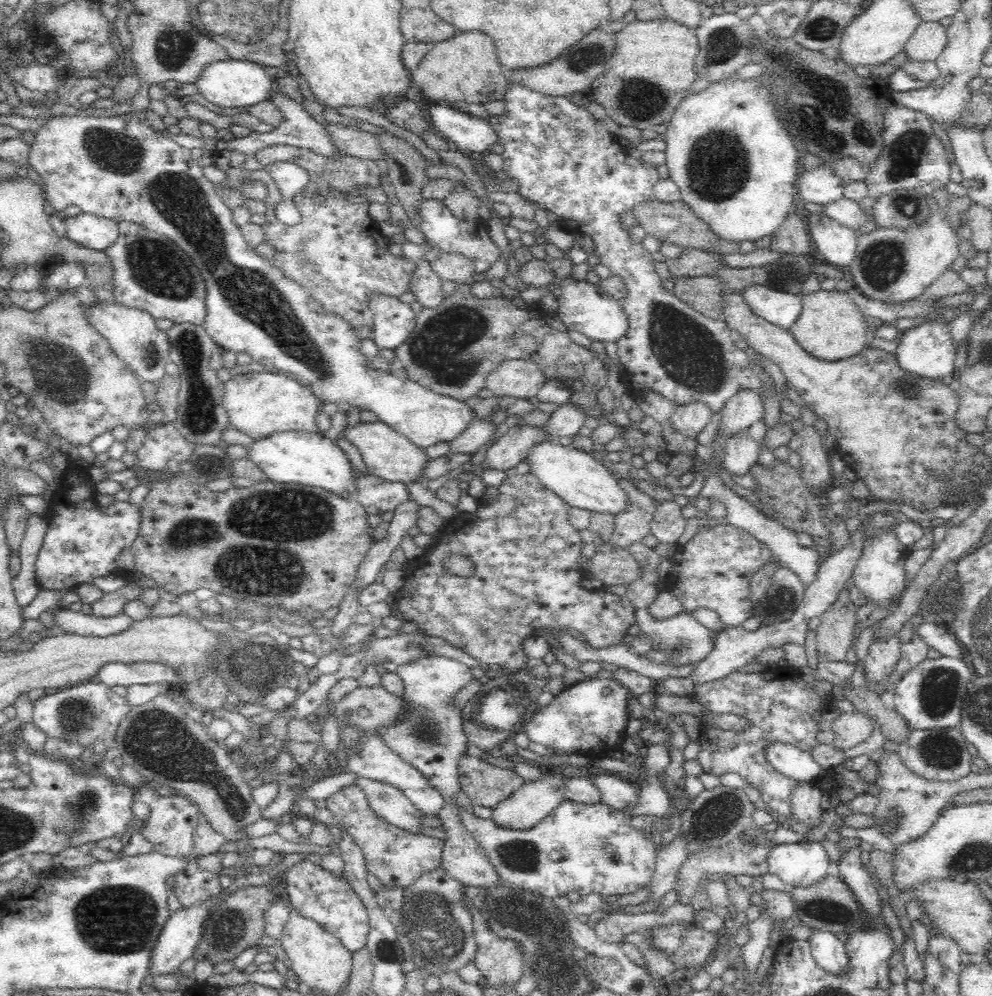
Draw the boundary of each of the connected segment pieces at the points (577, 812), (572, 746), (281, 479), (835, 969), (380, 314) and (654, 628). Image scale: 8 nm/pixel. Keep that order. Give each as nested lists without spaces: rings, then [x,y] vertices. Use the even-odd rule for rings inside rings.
[[[562,799],[562,802],[552,812],[540,820],[534,828],[515,830],[497,824],[492,817],[480,818],[474,813],[468,813],[462,807],[463,824],[474,836],[474,839],[484,849],[484,855],[498,873],[504,883],[512,887],[534,891],[538,894],[556,898],[567,896],[568,892],[586,894],[632,894],[646,888],[653,877],[658,860],[658,850],[654,838],[649,832],[632,826],[632,817],[628,811],[610,807],[608,803],[600,801],[594,804],[582,803],[572,799]]]
[[[590,678],[567,686],[554,700],[545,707],[539,708],[526,724],[525,733],[531,742],[545,746],[554,753],[576,753],[588,757],[590,760],[606,755],[613,750],[621,750],[626,737],[627,723],[630,719],[628,713],[628,688],[620,686],[616,680]]]
[[[276,431],[268,436],[253,439],[245,447],[245,457],[253,462],[267,480],[278,483],[295,483],[316,486],[348,499],[354,492],[353,471],[350,460],[333,440],[318,433],[306,431]]]
[[[812,929],[808,941],[815,961],[824,972],[830,975],[846,975],[851,970],[845,942],[840,941],[836,933]]]
[[[372,292],[367,303],[375,328],[371,338],[379,349],[400,347],[416,326],[417,313],[412,306],[398,297],[379,292]]]
[[[635,608],[634,614],[640,629],[652,637],[652,652],[646,654],[646,657],[656,663],[672,661],[678,665],[689,662],[698,664],[712,650],[714,642],[711,642],[709,629],[698,623],[690,614],[680,612],[664,620],[652,618],[645,608]]]

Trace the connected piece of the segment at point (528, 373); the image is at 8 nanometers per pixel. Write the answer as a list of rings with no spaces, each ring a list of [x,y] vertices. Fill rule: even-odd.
[[[509,359],[487,376],[487,387],[494,396],[513,396],[529,400],[537,396],[546,382],[541,368],[532,360]]]

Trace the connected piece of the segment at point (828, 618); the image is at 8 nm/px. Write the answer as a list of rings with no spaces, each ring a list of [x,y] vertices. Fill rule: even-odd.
[[[852,576],[839,592],[838,598],[821,614],[821,623],[815,629],[816,652],[820,659],[845,661],[850,650],[852,628],[857,607],[848,597]]]

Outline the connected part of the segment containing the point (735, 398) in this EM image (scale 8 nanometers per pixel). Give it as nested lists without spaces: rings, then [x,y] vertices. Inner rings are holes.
[[[740,387],[723,406],[720,426],[723,425],[725,440],[737,430],[749,427],[764,415],[763,403],[754,389]]]

